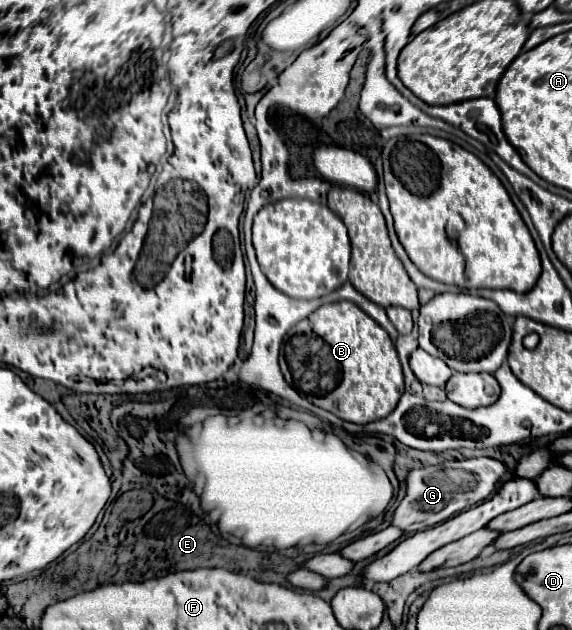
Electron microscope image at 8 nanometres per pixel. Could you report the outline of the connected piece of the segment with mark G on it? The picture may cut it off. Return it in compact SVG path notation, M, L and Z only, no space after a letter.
M477 457L477 459L465 459L465 461L445 461L433 467L419 467L411 469L407 473L407 491L401 503L397 505L391 525L399 527L405 533L423 531L429 527L435 527L453 515L485 501L493 489L499 477L505 473L505 465L489 459L489 457Z

